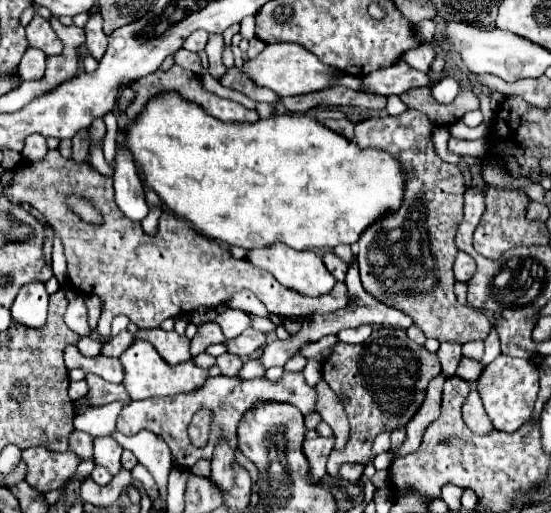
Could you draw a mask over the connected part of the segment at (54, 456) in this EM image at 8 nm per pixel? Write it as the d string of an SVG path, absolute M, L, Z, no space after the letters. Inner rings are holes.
M29 447L21 457L27 465L25 481L39 493L47 493L53 489L63 491L67 481L73 479L77 465L81 463L75 453L65 451L49 451L47 447Z

